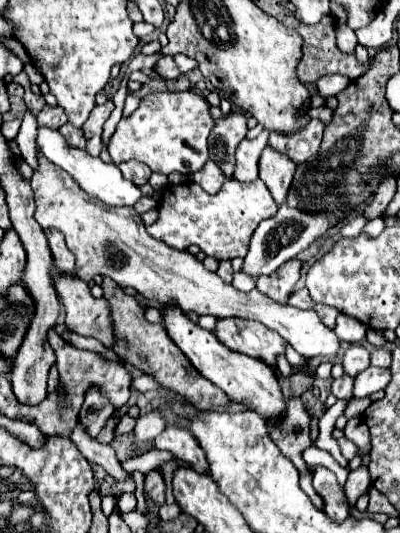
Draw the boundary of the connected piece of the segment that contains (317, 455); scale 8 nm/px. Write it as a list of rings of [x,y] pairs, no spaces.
[[[312,445],[303,452],[303,459],[309,466],[321,465],[335,473],[337,481],[343,490],[348,471],[341,467],[327,451]]]

